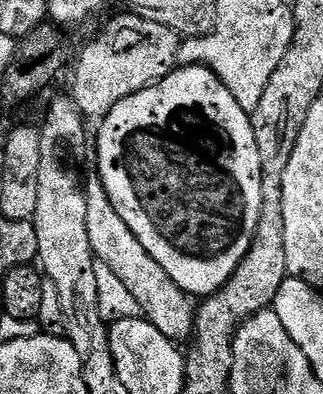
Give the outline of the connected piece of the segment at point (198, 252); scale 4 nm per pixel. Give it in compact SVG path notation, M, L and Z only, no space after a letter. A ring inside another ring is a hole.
M180 66L150 88L134 92L134 96L126 96L126 100L118 100L118 104L110 108L99 126L100 131L96 134L96 166L100 169L98 177L104 185L106 196L110 204L114 204L114 212L126 220L126 225L130 232L134 232L134 236L138 236L142 248L146 248L146 252L150 252L150 256L154 256L154 260L166 268L166 276L170 276L178 288L190 296L207 296L222 288L222 284L234 276L246 252L250 252L250 244L254 240L262 212L262 159L258 156L258 144L254 141L251 113L244 110L238 100L234 100L230 88L222 84L220 77L209 66Z

